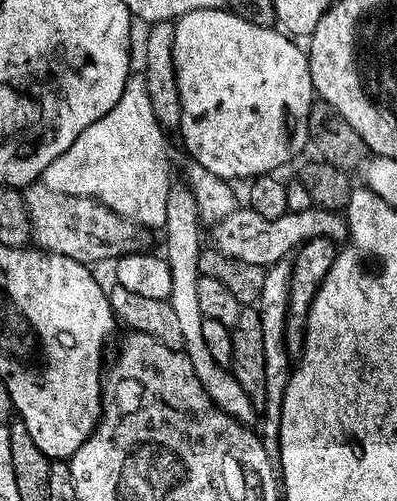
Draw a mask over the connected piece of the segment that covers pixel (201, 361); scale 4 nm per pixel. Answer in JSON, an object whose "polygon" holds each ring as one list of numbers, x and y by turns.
{"polygon":[[172,183,165,199,165,257,168,266,171,267,171,294,168,301,175,314,178,315,178,323,182,328,184,346,182,351,195,369,195,376,207,396,220,409,246,426,254,425,259,418,258,409,255,408,239,382,234,378,232,371,215,362,215,358,208,352,207,342,204,341,203,320,204,316,199,307,199,297,196,295,196,287,200,272,198,270,199,254,203,247,201,241,201,228,203,229,198,214,198,202,193,192,186,183]]}

